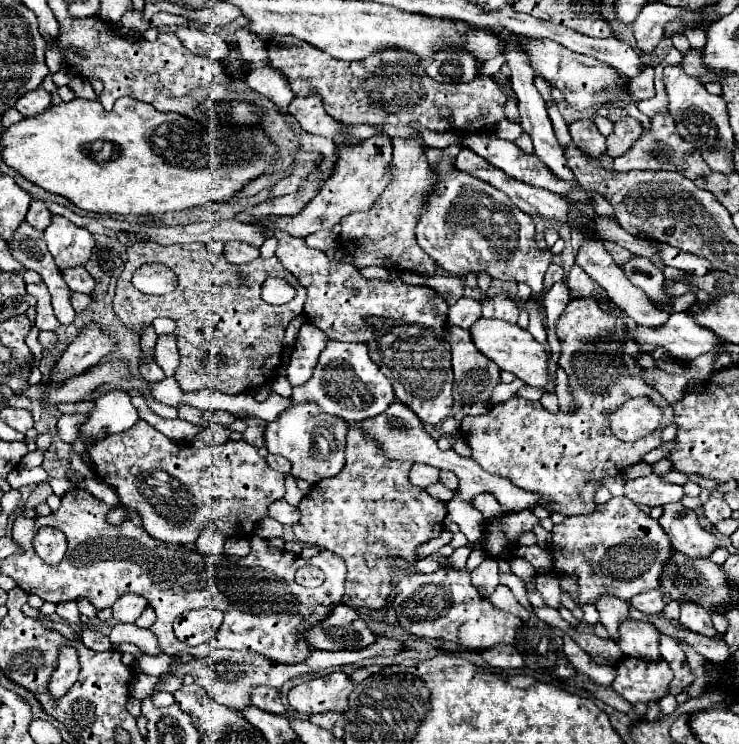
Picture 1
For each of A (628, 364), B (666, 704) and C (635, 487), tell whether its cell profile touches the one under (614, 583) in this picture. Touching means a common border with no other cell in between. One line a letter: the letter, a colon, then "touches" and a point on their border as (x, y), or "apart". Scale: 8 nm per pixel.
A: touches (583, 513)
B: apart
C: touches (631, 500)

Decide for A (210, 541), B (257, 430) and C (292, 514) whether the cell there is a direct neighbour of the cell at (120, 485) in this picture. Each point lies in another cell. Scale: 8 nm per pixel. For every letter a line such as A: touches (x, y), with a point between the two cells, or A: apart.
A: touches (214, 527)
B: touches (250, 444)
C: touches (271, 503)

